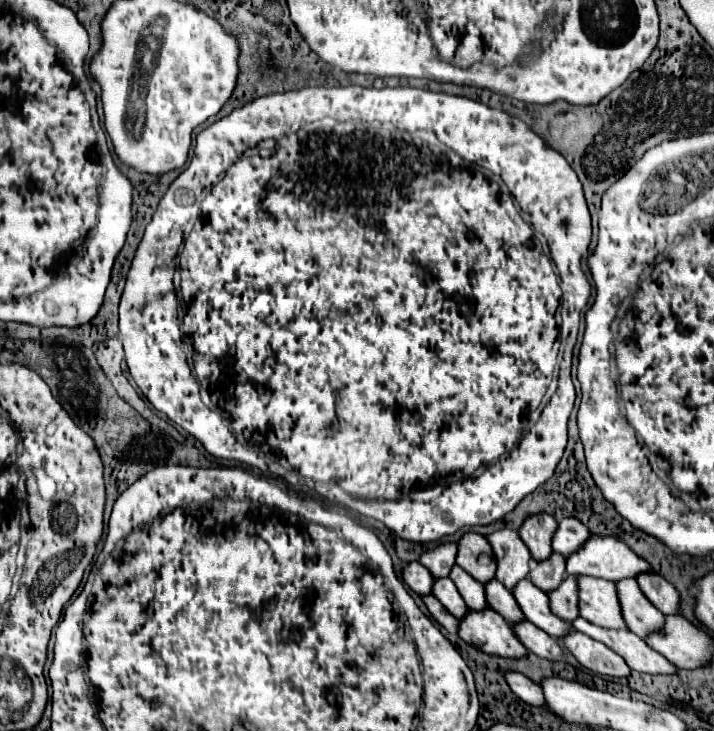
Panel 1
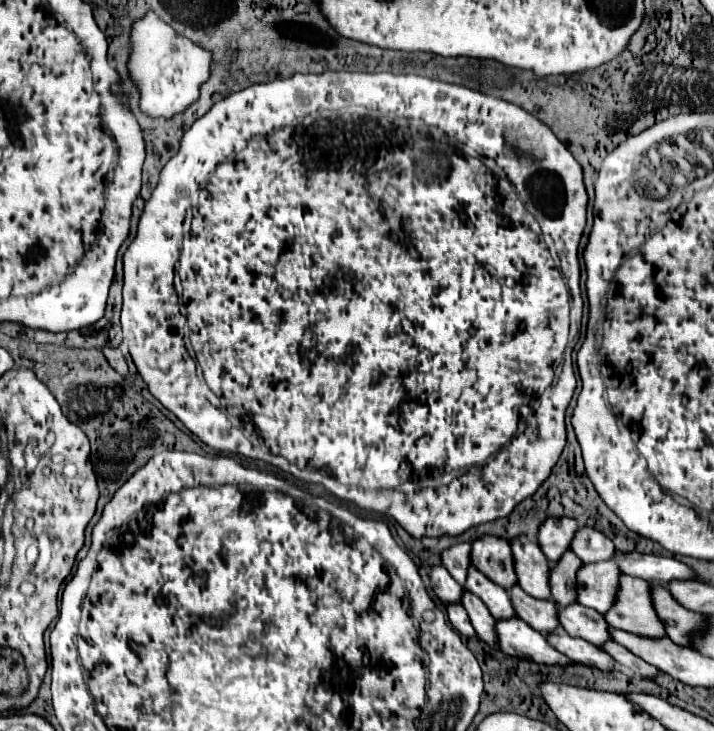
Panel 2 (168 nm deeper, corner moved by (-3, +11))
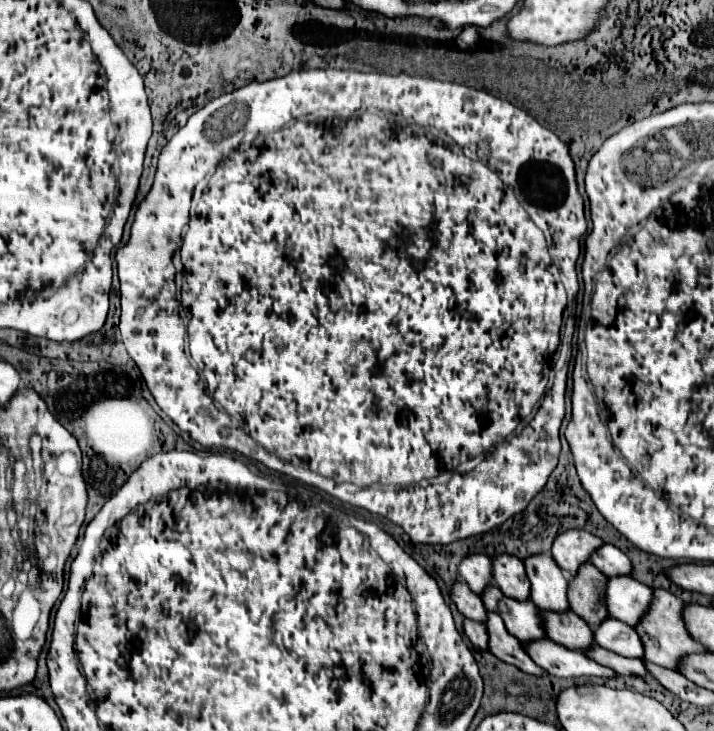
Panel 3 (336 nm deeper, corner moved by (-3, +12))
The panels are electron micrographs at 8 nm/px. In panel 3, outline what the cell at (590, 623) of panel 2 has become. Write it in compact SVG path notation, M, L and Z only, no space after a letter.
M614 618L604 620L596 628L594 638L596 638L598 646L608 648L620 656L626 656L626 658L642 658L644 656L642 640L636 634L636 630L628 624L622 624L620 620L614 620Z

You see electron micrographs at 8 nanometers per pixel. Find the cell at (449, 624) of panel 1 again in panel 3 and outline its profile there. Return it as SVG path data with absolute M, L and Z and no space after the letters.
M464 620L464 632L476 648L488 650L488 632L486 632L484 624L478 624L474 620Z

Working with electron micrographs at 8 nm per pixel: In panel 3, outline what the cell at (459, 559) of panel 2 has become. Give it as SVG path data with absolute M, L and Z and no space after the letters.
M470 554L462 560L460 564L460 576L468 582L468 586L476 592L482 594L488 586L494 586L494 576L492 576L492 558L484 554Z

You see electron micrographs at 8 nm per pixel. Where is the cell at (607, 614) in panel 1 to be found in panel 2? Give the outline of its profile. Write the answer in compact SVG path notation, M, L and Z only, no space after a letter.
M622 575L618 597L612 609L604 615L612 627L646 637L664 637L664 625L656 617L650 603L650 583L630 575Z

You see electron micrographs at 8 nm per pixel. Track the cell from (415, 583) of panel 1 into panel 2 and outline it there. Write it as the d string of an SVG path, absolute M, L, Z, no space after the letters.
M442 565L430 567L430 585L436 597L444 603L458 603L462 597L462 587L450 577L450 573Z

